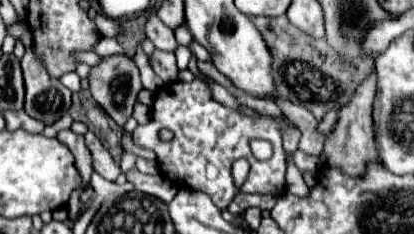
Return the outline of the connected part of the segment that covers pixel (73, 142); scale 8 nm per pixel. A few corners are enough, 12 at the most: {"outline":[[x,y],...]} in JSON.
{"outline":[[72,129],[58,133],[58,139],[70,147],[76,167],[86,187],[92,175],[92,155],[84,135]]}

